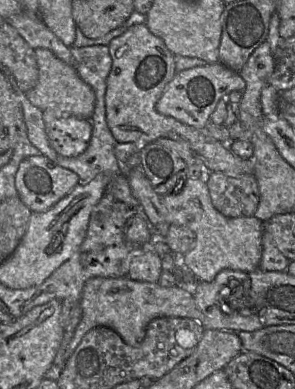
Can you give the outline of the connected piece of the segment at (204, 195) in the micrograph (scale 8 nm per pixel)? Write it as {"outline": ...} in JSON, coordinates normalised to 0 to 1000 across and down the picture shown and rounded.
{"outline":[[[637,458],[607,496],[549,506],[559,571],[620,581],[661,602],[661,620],[614,671],[661,704],[675,722],[719,722],[756,692],[854,699],[878,692],[888,656],[895,573],[868,560],[776,560],[729,537],[705,481],[678,458]]]}

